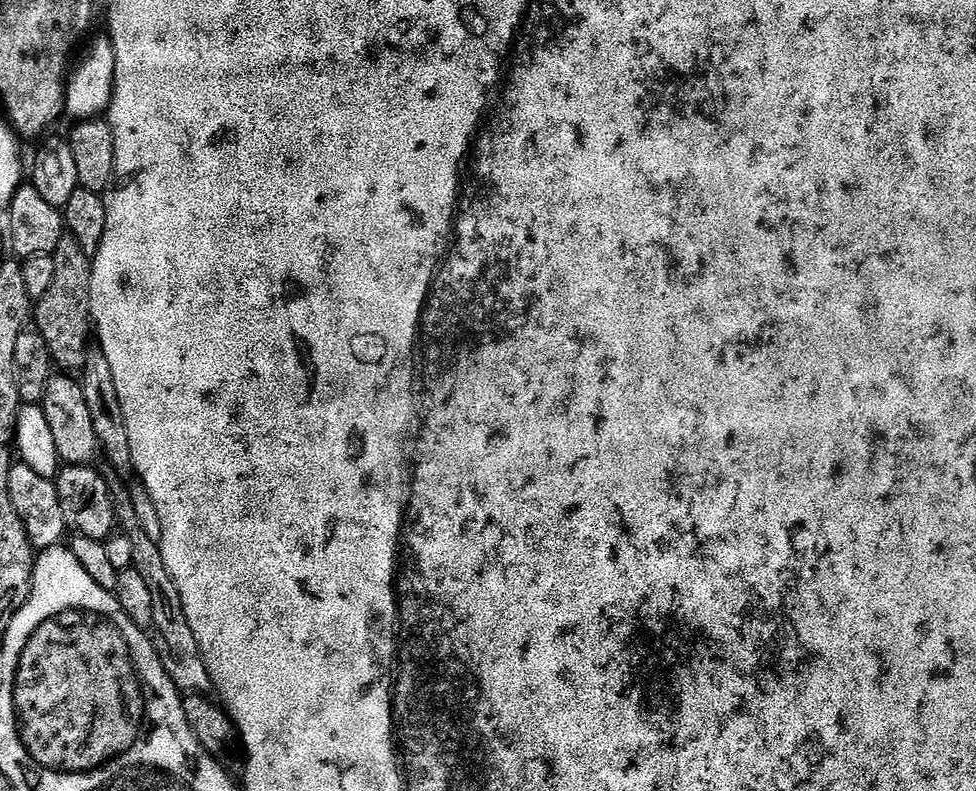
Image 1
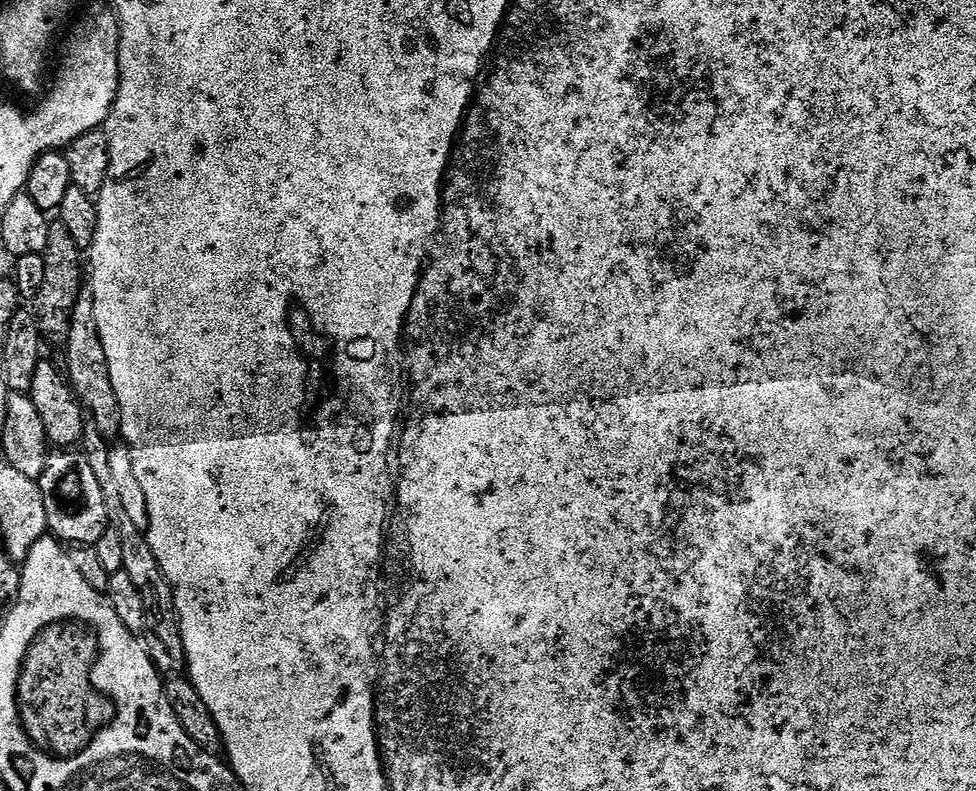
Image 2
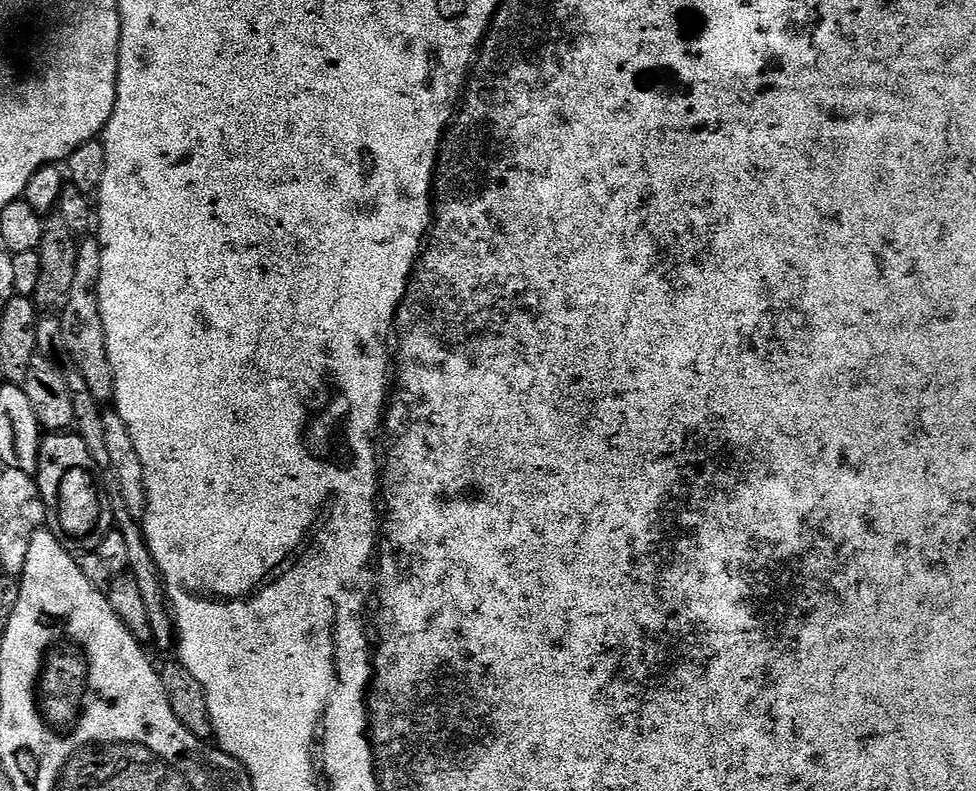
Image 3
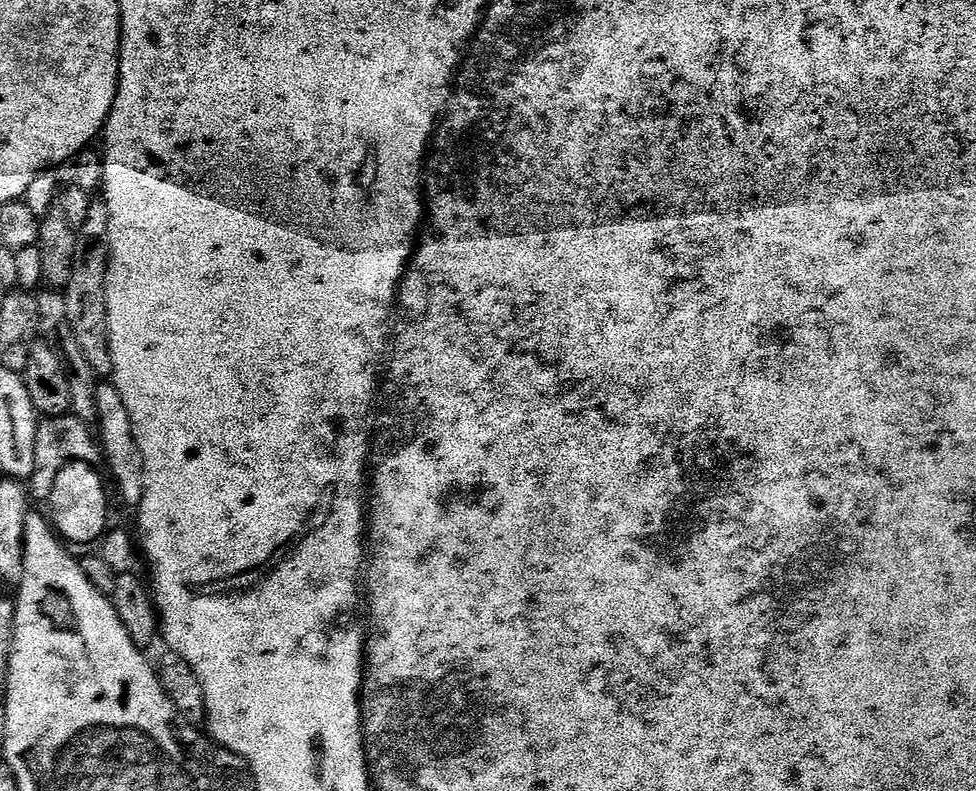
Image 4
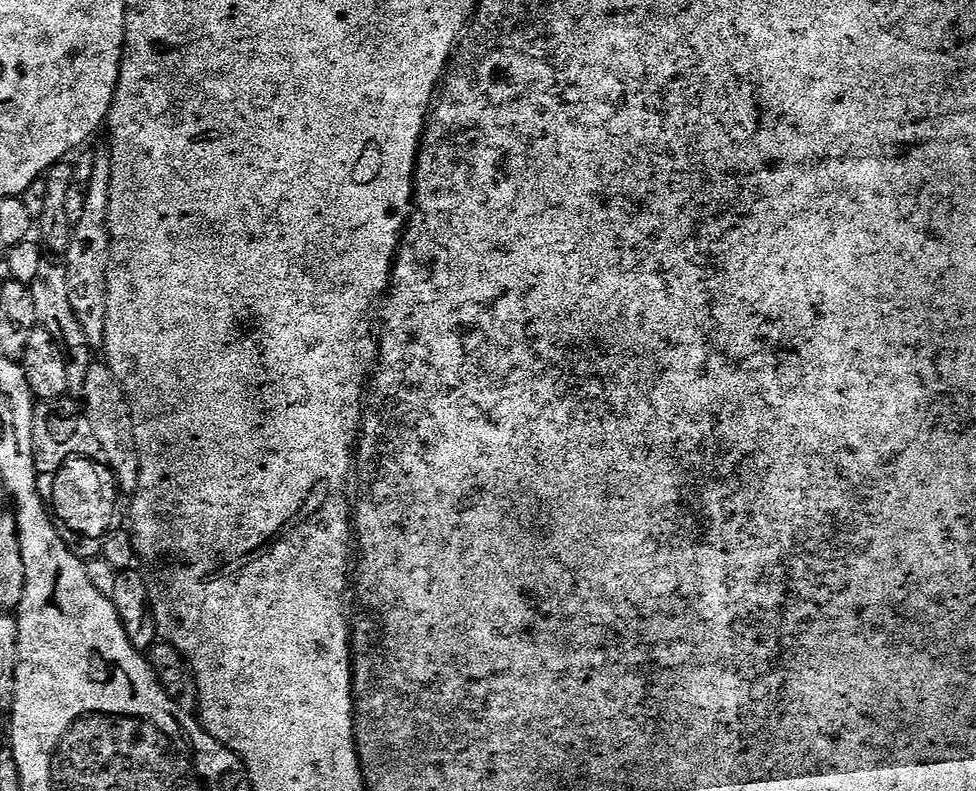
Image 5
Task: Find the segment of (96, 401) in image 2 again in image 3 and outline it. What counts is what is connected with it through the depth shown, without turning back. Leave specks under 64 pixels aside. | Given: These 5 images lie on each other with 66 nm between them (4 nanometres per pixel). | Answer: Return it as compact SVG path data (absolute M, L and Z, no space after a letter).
M85 237L79 243L79 254L76 264L71 296L65 304L65 314L61 317L65 332L67 355L74 360L75 369L83 376L87 389L99 402L111 401L115 397L113 390L113 368L106 354L105 330L97 304L95 286L101 272L101 248L97 237Z

